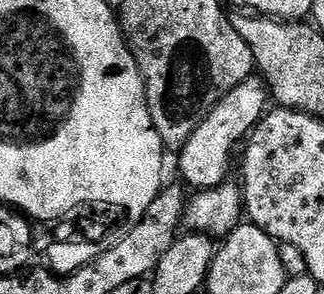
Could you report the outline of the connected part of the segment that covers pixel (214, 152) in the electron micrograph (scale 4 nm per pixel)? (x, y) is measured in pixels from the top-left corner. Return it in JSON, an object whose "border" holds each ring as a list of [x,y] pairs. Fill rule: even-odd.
{"border":[[[253,76],[242,80],[242,84],[234,87],[225,98],[219,99],[201,117],[198,128],[188,137],[184,146],[179,147],[178,150],[180,174],[185,178],[183,181],[189,187],[193,186],[191,188],[193,191],[211,190],[226,181],[227,174],[224,173],[228,170],[228,157],[231,156],[232,149],[236,145],[239,147],[252,133],[252,129],[260,123],[269,102],[270,95],[267,86],[259,77]]]}

